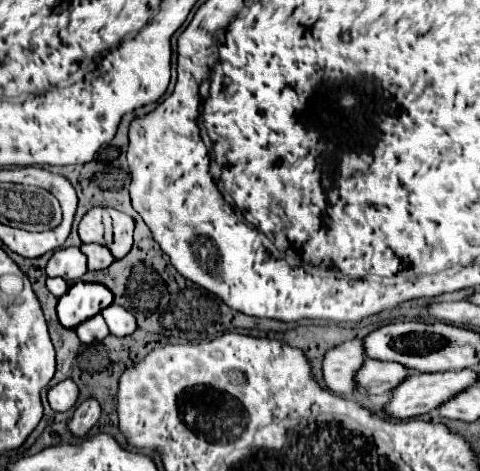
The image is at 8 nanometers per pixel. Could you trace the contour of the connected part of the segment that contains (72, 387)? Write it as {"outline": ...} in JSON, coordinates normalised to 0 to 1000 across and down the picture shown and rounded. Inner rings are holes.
{"outline":[[[148,803],[115,815],[115,820],[102,824],[102,832],[98,832],[102,862],[106,862],[115,875],[140,875],[144,866],[152,866],[156,854],[160,854],[160,841],[165,841],[160,815],[156,815]]]}

